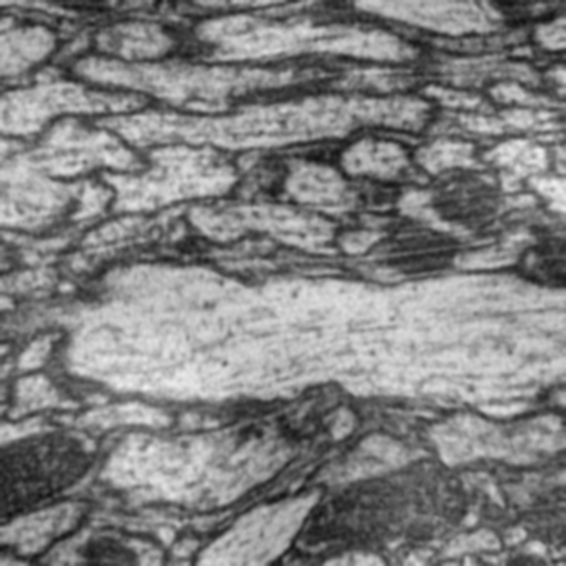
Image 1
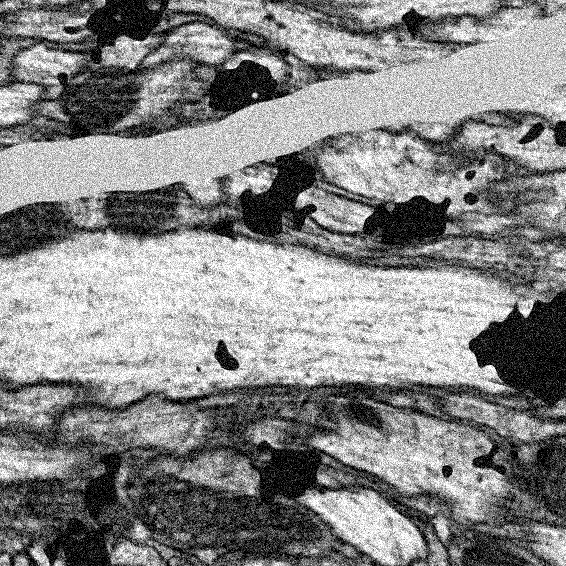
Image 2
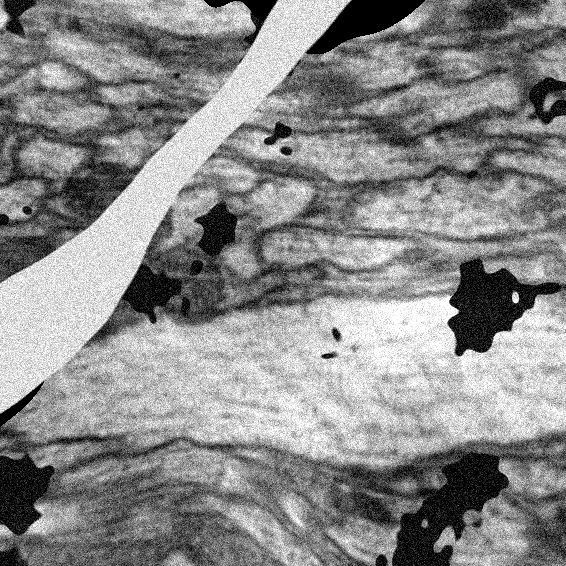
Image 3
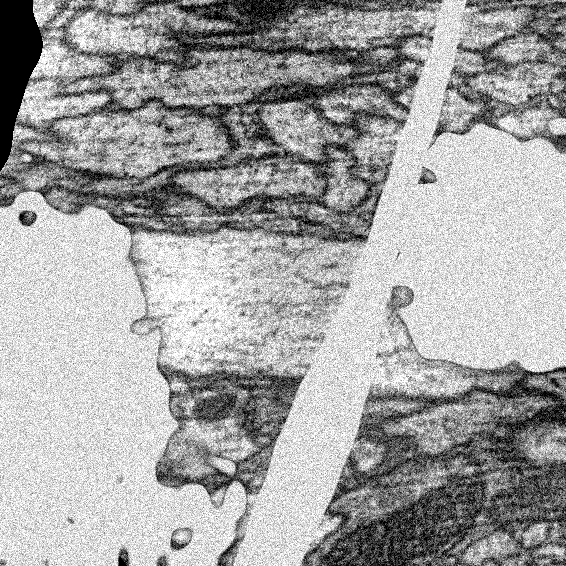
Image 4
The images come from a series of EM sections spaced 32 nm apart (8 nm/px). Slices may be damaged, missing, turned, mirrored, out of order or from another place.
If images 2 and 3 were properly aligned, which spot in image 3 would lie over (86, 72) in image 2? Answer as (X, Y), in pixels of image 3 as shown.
(86, 167)

